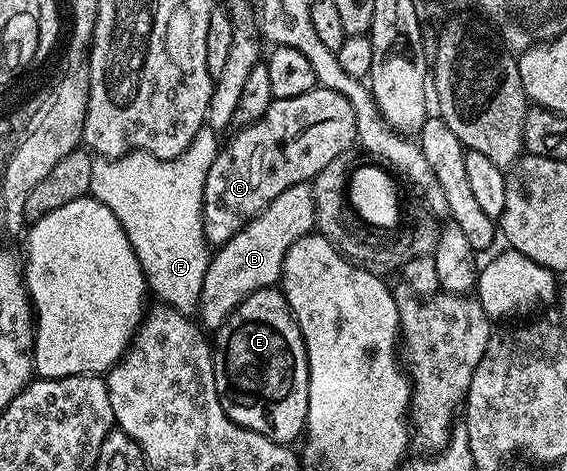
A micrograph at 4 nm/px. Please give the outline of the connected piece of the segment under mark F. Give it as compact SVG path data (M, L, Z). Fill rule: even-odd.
M202 128L178 158L154 158L144 152L130 152L121 158L98 157L91 168L89 194L107 204L107 208L115 212L115 220L123 224L123 232L127 232L127 240L131 240L133 251L145 269L148 289L152 293L154 290L164 305L186 316L192 315L192 310L194 313L200 307L201 289L211 257L210 247L205 240L205 220L201 217L201 206L207 172L217 158L217 138L214 131Z

